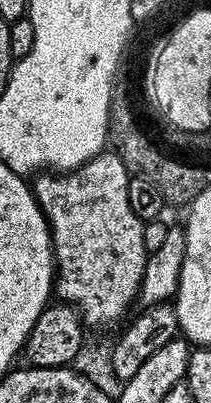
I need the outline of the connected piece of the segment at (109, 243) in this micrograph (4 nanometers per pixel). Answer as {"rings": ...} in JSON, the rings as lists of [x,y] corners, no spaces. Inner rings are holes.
{"rings":[[[104,150],[71,172],[39,174],[33,180],[35,200],[51,227],[51,248],[55,252],[56,271],[54,295],[62,303],[79,311],[88,329],[111,328],[123,315],[126,317],[127,307],[136,303],[141,278],[145,274],[149,254],[145,250],[143,237],[144,221],[139,220],[129,207],[131,177],[118,152]]]}

